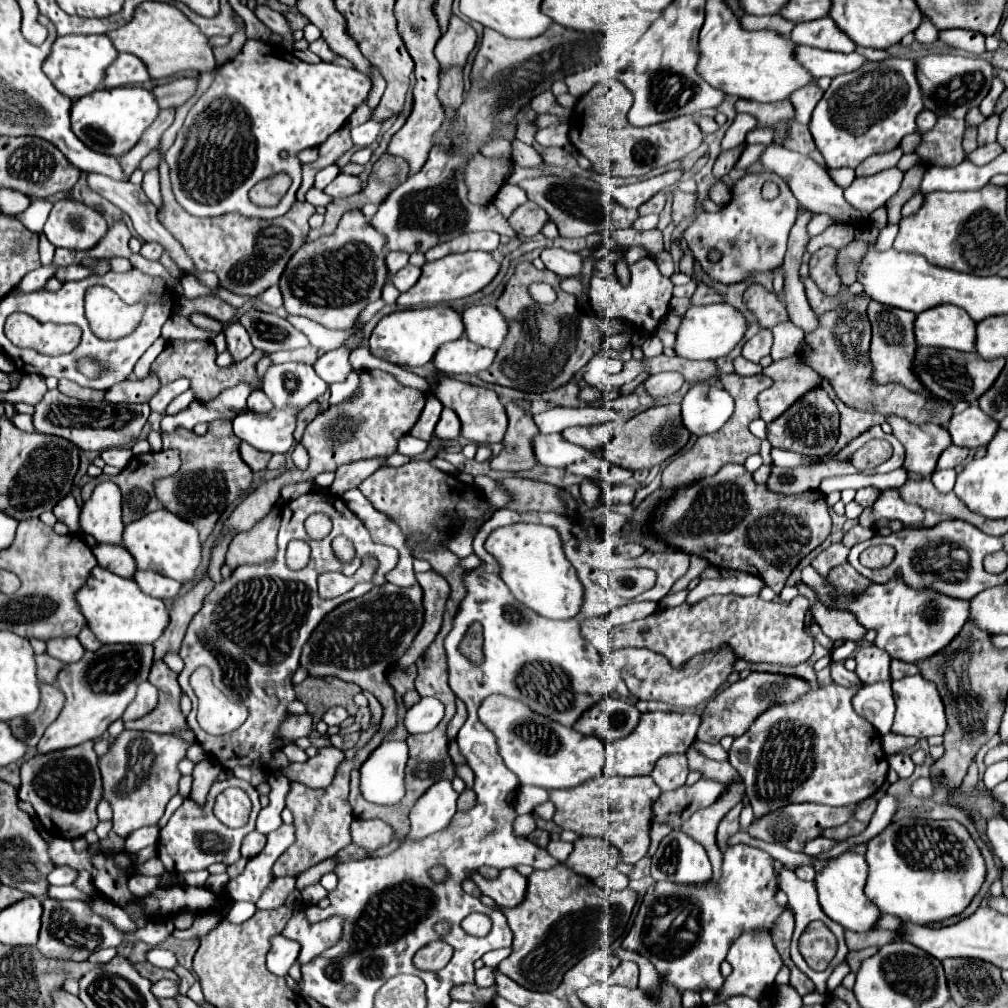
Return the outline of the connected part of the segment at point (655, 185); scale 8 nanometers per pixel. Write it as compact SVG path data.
M673 170L673 172L665 172L661 176L655 176L651 180L623 185L615 189L613 199L625 208L639 208L643 202L647 202L659 190L675 184L679 178L681 178L681 170Z

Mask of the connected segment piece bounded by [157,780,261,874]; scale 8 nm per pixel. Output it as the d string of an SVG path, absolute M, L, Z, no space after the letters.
M223 780L223 782L215 782L207 794L207 802L205 806L199 806L193 798L187 798L171 816L171 822L167 822L165 828L161 828L161 836L159 836L159 844L157 844L157 854L161 858L161 862L165 864L167 872L177 874L177 872L189 872L189 870L201 870L207 868L215 862L225 862L225 864L233 864L241 858L241 842L243 838L255 830L255 818L261 810L260 795L257 794L255 788L245 784L245 790L252 802L251 816L249 822L243 828L227 828L221 822L217 822L217 816L213 814L213 804L215 798L229 786L239 786L235 780Z

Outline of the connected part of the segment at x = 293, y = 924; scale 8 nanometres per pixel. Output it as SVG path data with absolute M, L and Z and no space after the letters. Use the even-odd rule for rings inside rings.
M295 908L283 934L299 942L301 946L299 964L305 966L309 964L309 960L315 960L321 952L325 952L325 948L331 948L333 944L337 944L337 940L341 940L341 930L343 930L341 916L333 916L329 920L311 924L305 920L301 910Z

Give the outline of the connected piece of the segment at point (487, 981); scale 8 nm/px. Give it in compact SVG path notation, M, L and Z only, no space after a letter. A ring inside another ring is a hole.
M481 968L481 970L475 970L475 982L477 986L493 986L493 980L495 980L495 972L497 968Z

